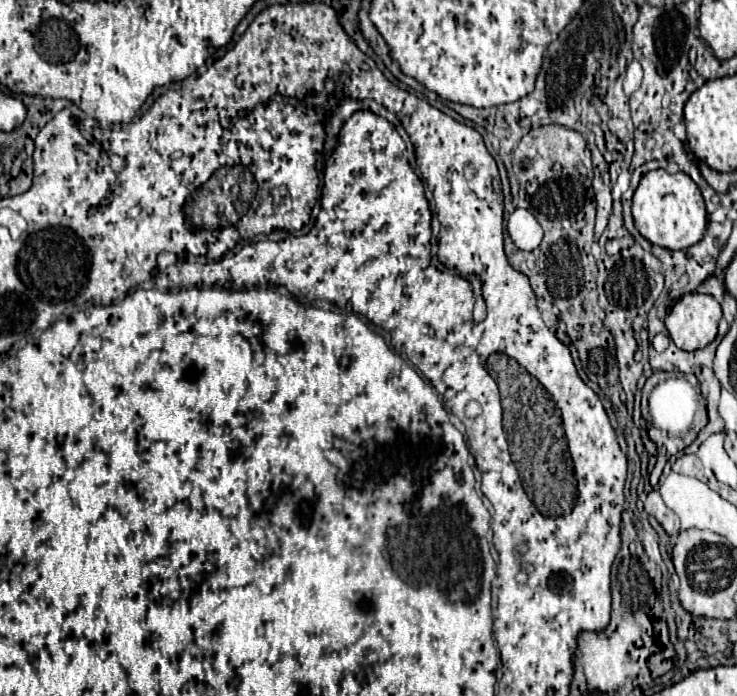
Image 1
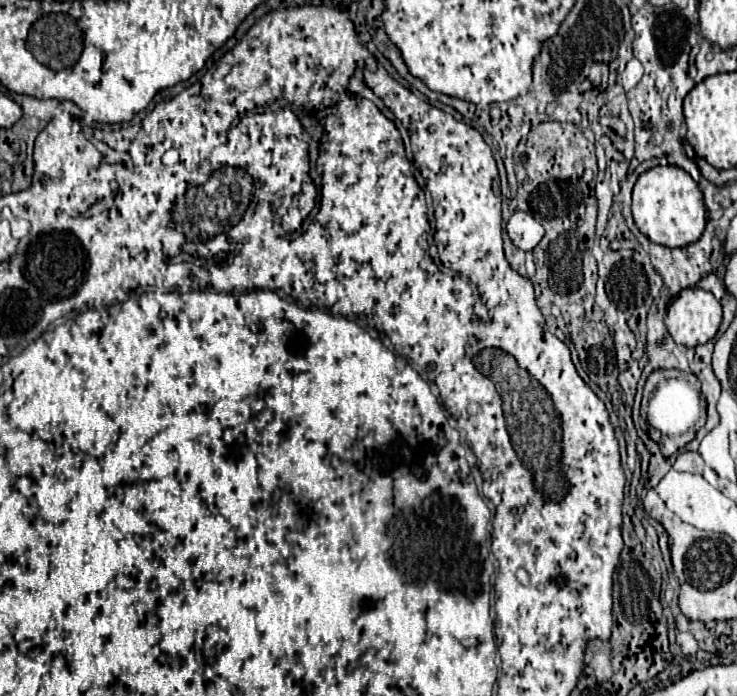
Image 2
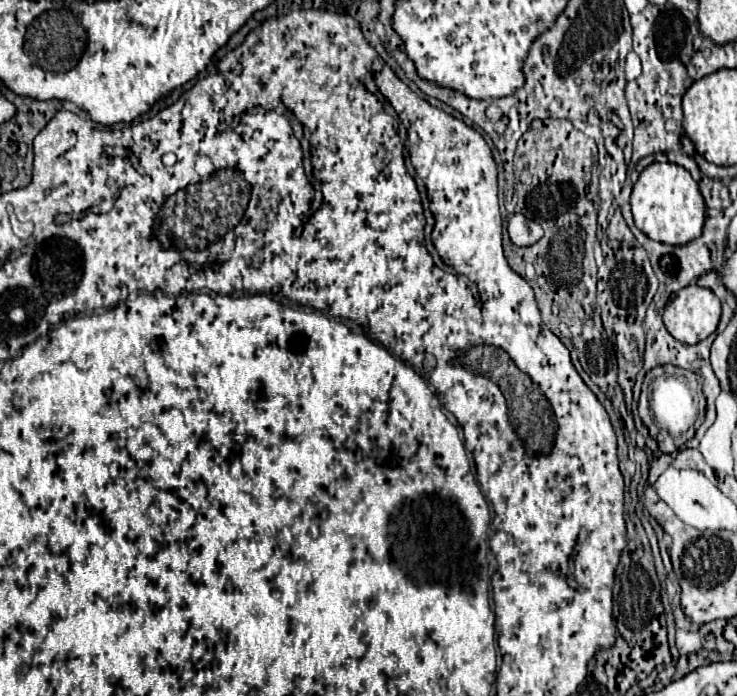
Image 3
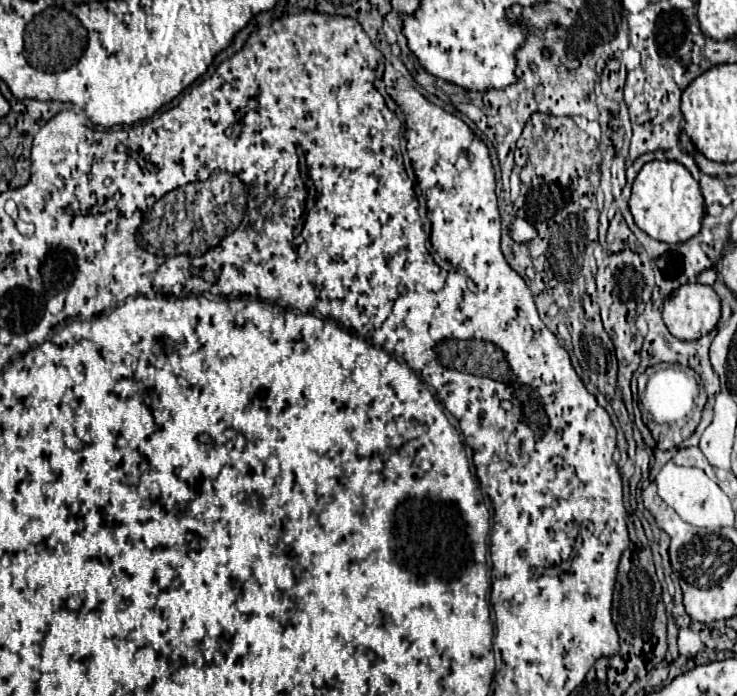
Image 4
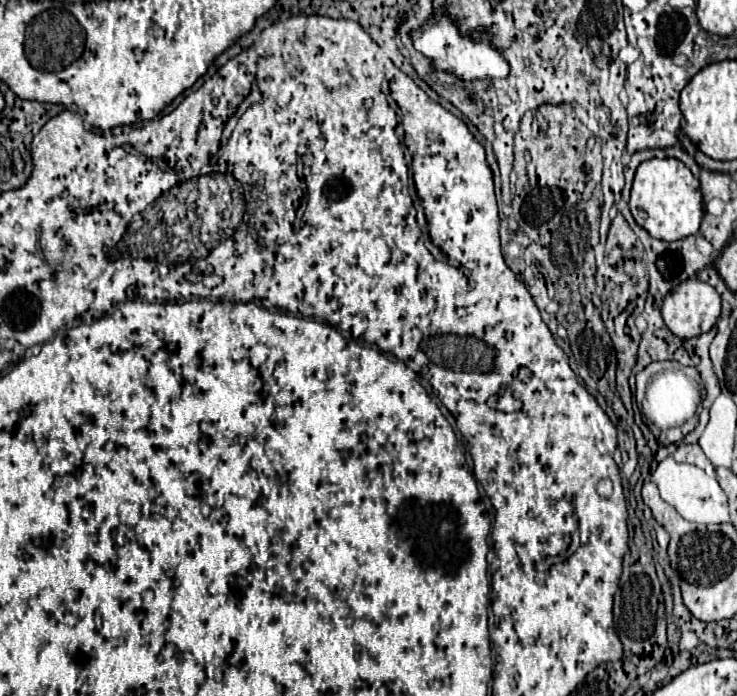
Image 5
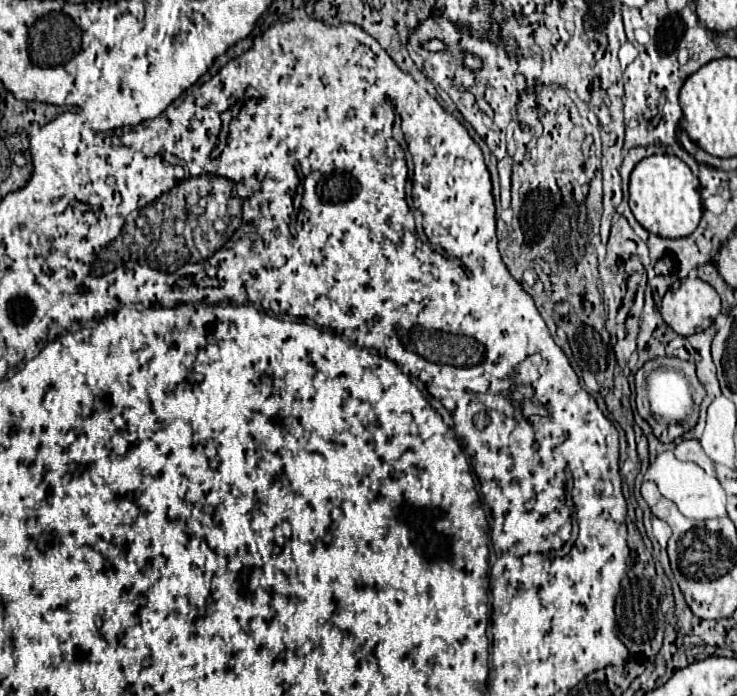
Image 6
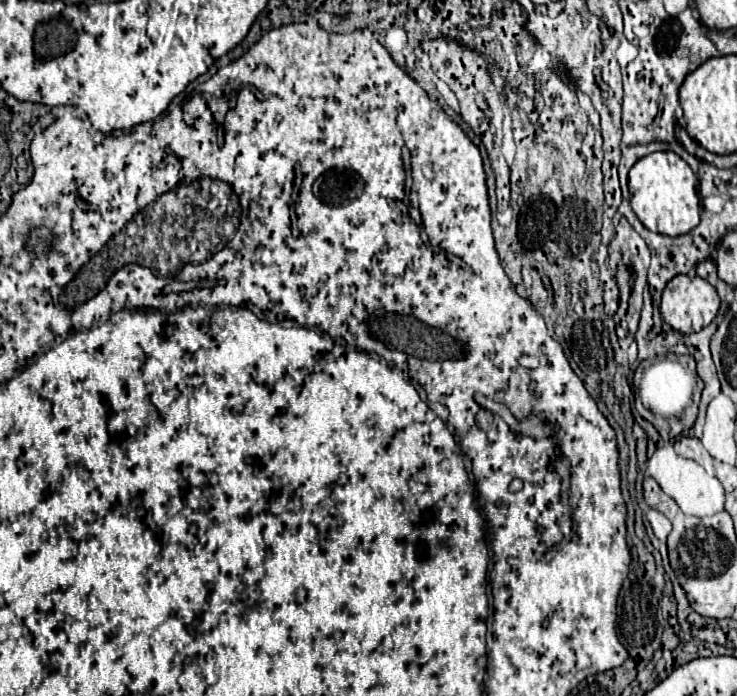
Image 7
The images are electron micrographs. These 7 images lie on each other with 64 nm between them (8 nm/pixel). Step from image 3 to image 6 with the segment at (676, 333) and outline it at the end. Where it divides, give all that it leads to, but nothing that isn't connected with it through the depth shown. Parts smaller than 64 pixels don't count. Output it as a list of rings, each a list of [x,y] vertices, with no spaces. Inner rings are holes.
[[[684,278],[668,288],[660,312],[676,334],[690,336],[706,330],[720,314],[720,296],[708,282]]]

